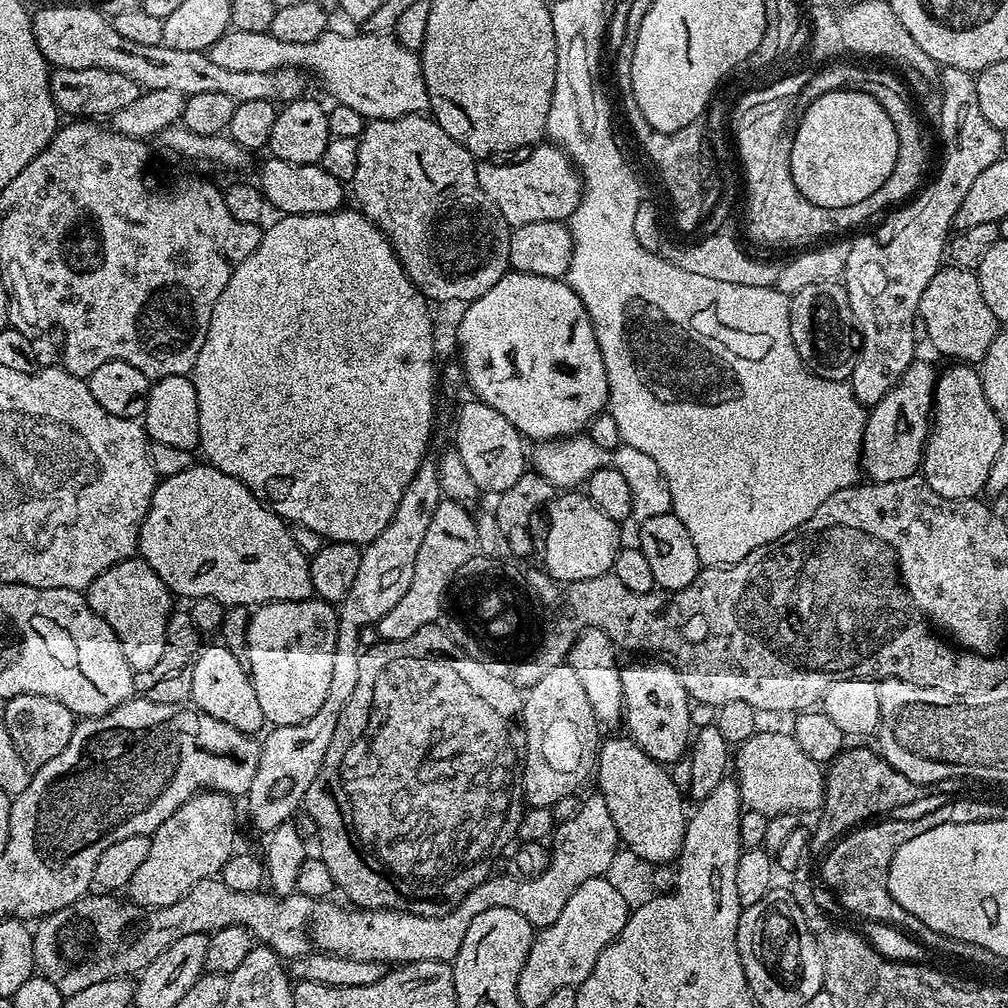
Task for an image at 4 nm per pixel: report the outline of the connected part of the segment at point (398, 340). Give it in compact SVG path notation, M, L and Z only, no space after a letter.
M348 211L305 216L284 214L261 231L254 254L230 274L226 290L222 290L218 302L214 302L206 342L202 342L202 350L198 350L198 362L192 367L190 379L198 394L198 448L204 451L203 459L207 463L222 470L222 474L230 474L230 478L238 478L261 504L268 505L286 522L308 527L328 542L363 546L386 530L390 518L394 518L394 510L398 510L398 502L402 502L406 486L410 486L421 462L429 455L428 439L432 436L432 419L436 416L438 364L436 368L436 336L432 333L428 297L416 289L396 257L392 243L380 233L380 227L363 212Z

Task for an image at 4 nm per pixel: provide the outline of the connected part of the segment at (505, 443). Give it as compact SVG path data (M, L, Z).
M468 398L456 416L456 440L454 446L466 462L470 478L474 478L481 493L499 494L510 490L526 470L526 452L524 456L525 437L494 406L486 406L481 400Z

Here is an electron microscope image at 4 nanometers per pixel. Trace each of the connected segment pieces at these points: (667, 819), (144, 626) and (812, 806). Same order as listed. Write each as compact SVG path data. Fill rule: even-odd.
M627 735L612 736L598 749L594 780L600 783L606 806L625 849L644 857L653 866L667 860L675 861L678 850L684 845L686 811L678 798L675 786L669 781L669 769L652 760Z
M129 558L107 568L86 589L90 607L114 630L133 673L151 670L168 647L166 626L174 611L172 591L142 558Z
M760 730L745 744L739 745L734 752L734 779L740 787L743 807L747 810L758 810L758 814L766 817L777 816L785 810L791 810L797 814L812 811L815 813L824 801L825 775L821 761L810 758L806 750L798 746L796 737L792 734L783 736L780 732Z

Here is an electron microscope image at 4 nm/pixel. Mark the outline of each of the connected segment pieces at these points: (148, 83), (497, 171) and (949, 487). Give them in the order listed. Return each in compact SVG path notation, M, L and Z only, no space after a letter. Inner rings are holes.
M44 8L32 16L32 29L44 59L52 68L86 70L105 68L126 74L141 89L147 91L172 90L185 98L201 93L228 94L237 104L268 100L283 106L289 100L305 95L305 73L298 68L279 68L273 72L262 70L225 70L217 66L207 52L174 50L165 44L142 46L129 42L114 30L111 19L92 8Z
M544 142L533 147L525 156L528 157L525 160L518 161L517 164L500 164L504 162L477 163L478 186L482 186L482 190L496 203L498 210L502 210L502 214L510 226L542 222L543 220L567 221L575 214L576 207L581 202L582 179L576 164L573 163L563 148L552 142Z
M964 362L949 365L936 378L933 417L928 442L924 445L922 475L934 494L951 500L971 500L988 487L990 466L994 466L994 458L998 458L998 450L1002 450L1006 428L994 414L990 402L986 402L979 371Z

